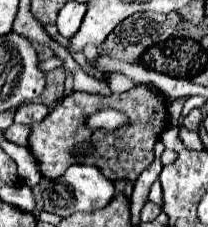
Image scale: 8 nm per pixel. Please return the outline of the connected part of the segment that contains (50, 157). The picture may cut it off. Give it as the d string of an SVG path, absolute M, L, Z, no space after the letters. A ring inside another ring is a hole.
M139 83L125 93L113 93L107 97L75 91L69 97L65 97L63 103L53 107L41 123L33 125L29 147L41 163L41 173L49 179L59 179L69 165L83 163L101 167L103 175L111 181L129 179L135 183L141 171L155 161L155 143L167 127L171 127L171 121L167 113L165 95L153 89L151 83ZM103 109L119 109L123 115L127 115L129 123L113 131L89 129L85 123L87 117Z

